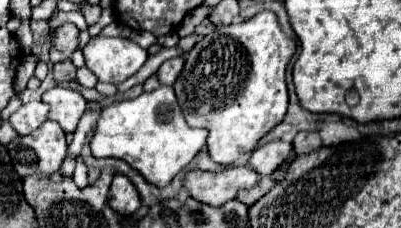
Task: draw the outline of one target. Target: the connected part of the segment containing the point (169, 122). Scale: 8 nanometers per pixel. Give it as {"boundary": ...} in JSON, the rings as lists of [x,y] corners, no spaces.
{"boundary":[[[159,86],[157,90],[143,92],[141,96],[133,98],[133,100],[121,100],[121,102],[115,102],[115,104],[103,108],[97,128],[95,128],[95,136],[91,140],[91,152],[95,158],[107,158],[107,156],[123,158],[137,172],[141,172],[147,182],[161,188],[161,186],[167,186],[199,154],[199,150],[205,146],[205,140],[207,140],[207,130],[191,128],[185,122],[173,88]]]}

